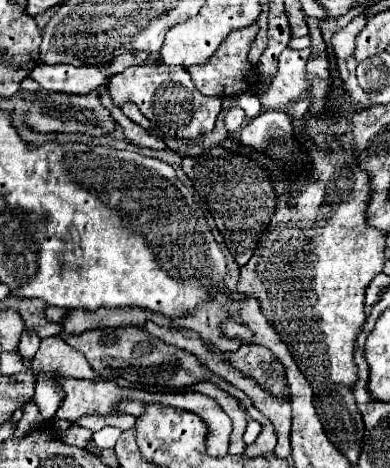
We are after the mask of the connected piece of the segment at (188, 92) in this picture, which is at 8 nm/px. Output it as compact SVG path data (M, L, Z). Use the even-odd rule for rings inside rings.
M155 65L155 67L127 67L123 73L115 75L107 83L109 95L117 107L133 101L139 111L157 125L167 137L179 139L195 139L203 133L209 133L215 127L217 115L221 111L221 97L205 97L189 79L185 67L169 67L169 65Z

